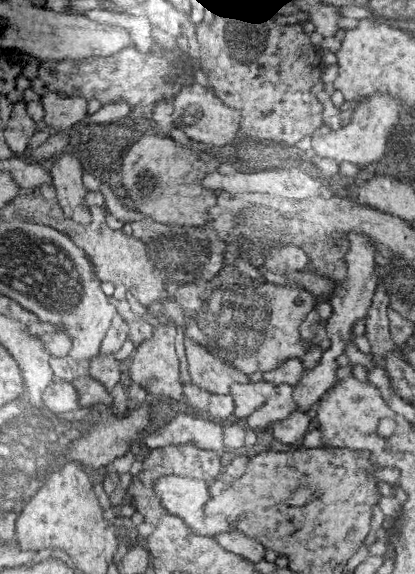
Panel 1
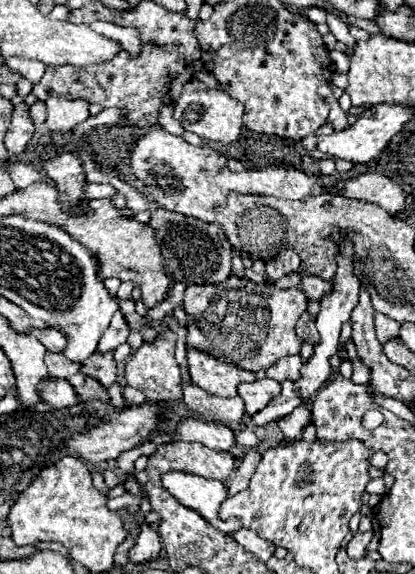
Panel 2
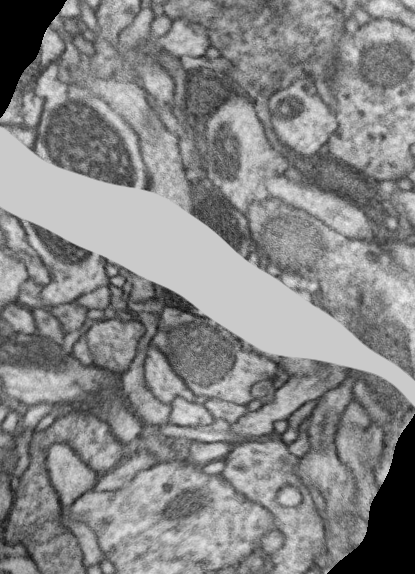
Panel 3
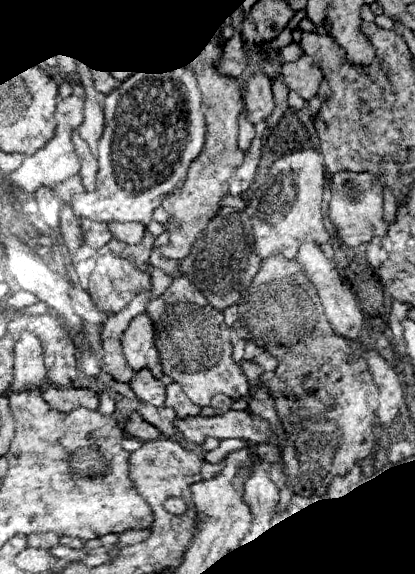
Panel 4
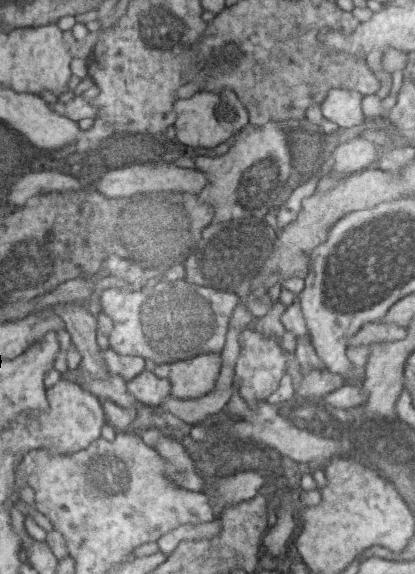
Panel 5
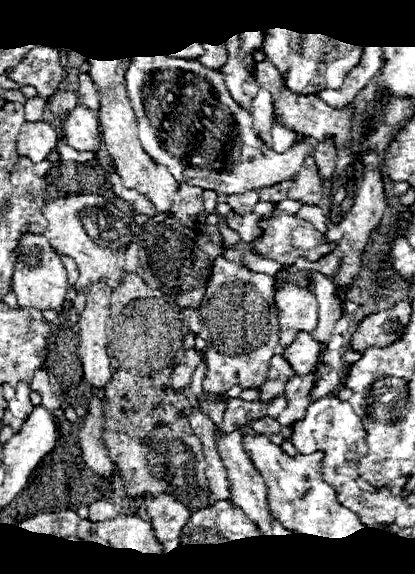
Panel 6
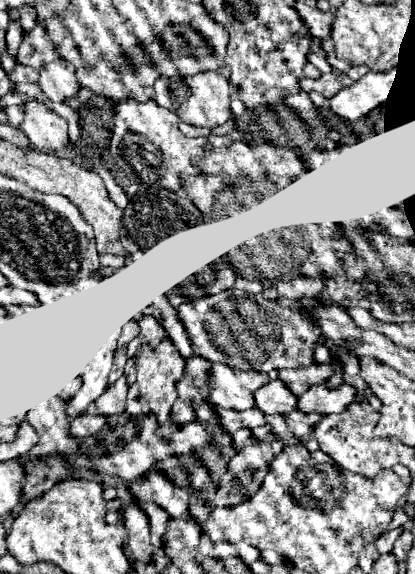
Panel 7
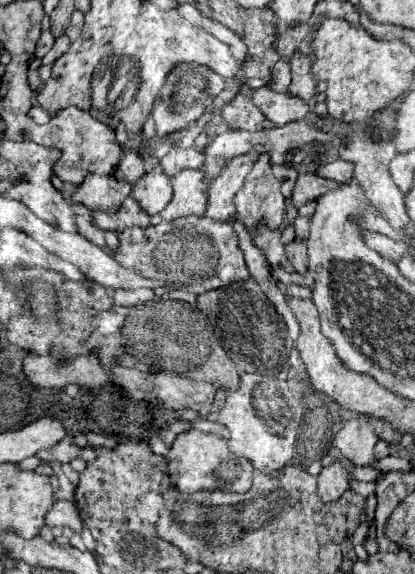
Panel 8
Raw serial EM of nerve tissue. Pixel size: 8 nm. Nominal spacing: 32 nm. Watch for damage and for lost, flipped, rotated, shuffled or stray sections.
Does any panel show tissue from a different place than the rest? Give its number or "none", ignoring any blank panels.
none

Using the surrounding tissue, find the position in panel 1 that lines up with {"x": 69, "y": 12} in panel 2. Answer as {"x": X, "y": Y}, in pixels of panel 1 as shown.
{"x": 65, "y": 4}

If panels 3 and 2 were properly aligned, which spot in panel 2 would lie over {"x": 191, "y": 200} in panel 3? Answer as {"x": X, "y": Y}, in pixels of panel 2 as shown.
{"x": 151, "y": 240}

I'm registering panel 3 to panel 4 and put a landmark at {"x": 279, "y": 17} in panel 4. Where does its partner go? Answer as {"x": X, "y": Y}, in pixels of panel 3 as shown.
{"x": 130, "y": 0}

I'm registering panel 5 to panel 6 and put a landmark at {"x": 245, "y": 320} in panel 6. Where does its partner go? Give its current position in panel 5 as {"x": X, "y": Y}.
{"x": 176, "y": 327}

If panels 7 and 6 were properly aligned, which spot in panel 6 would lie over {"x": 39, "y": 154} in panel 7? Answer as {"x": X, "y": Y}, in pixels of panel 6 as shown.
{"x": 103, "y": 121}

